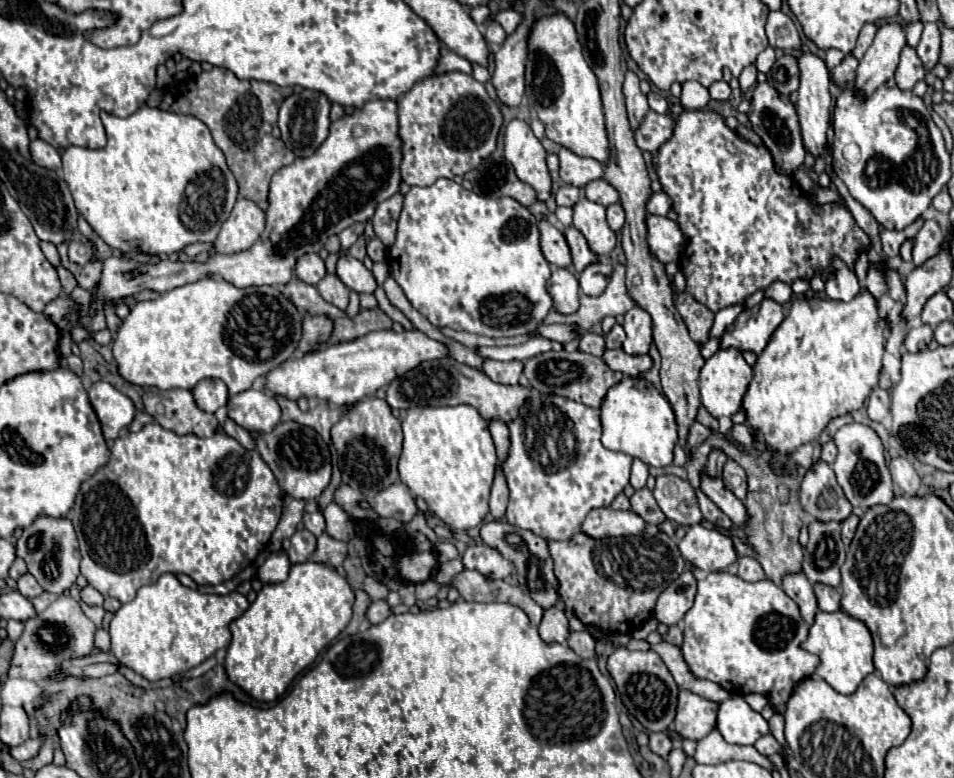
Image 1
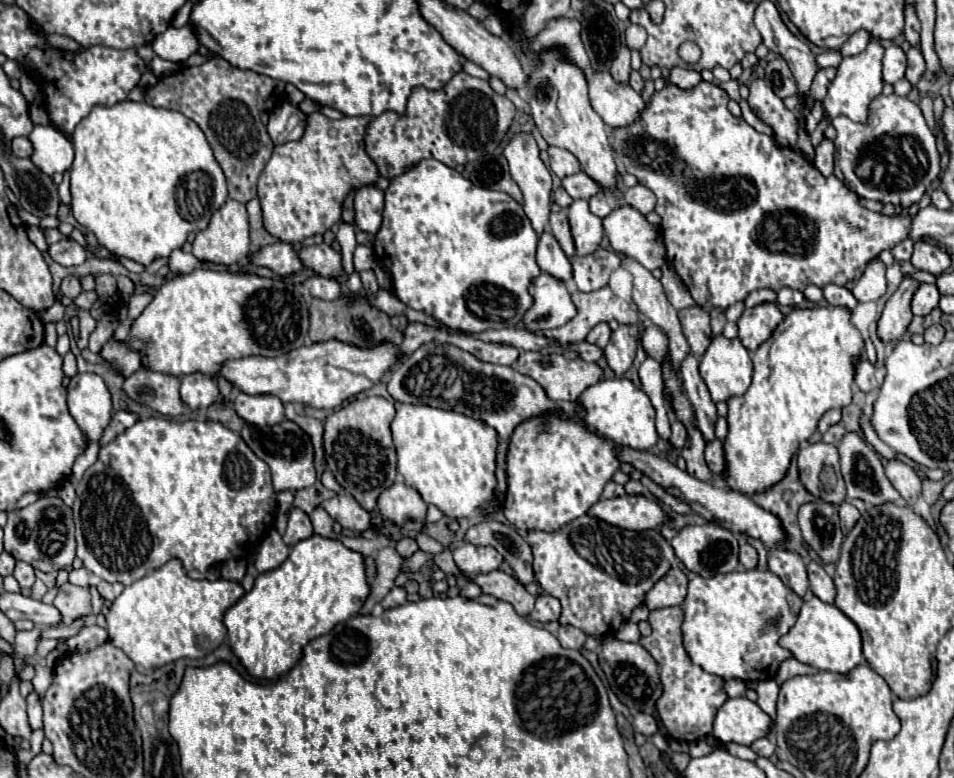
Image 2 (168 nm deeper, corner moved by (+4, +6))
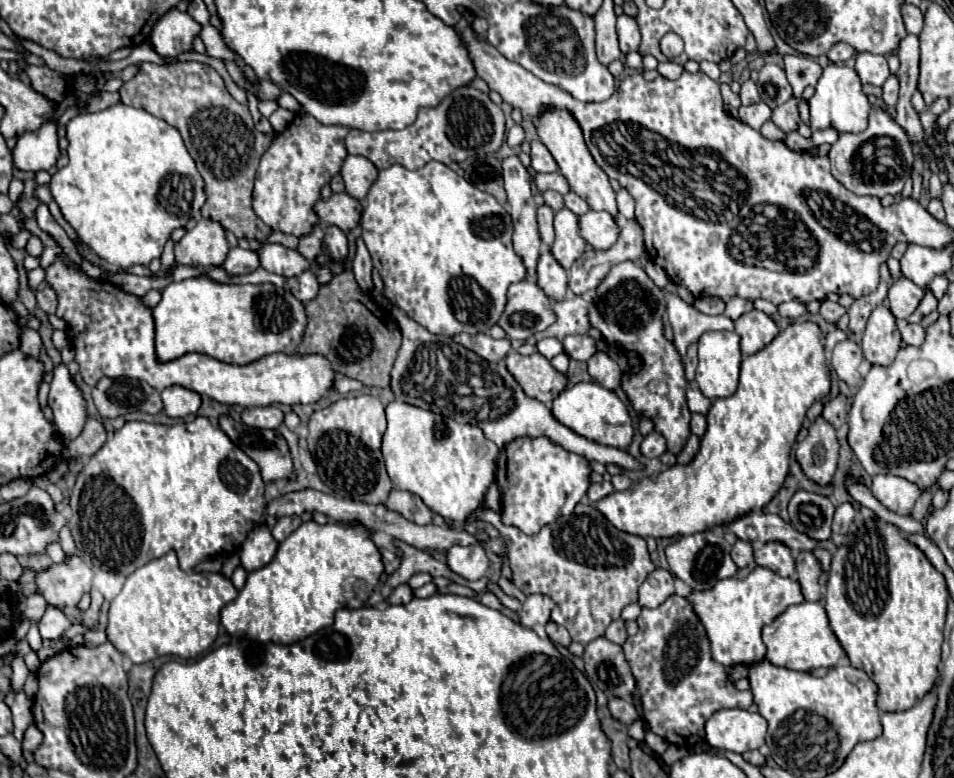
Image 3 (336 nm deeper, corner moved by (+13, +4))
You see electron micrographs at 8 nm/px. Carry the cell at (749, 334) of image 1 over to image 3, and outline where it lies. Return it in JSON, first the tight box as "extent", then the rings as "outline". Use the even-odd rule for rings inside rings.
{"extent":[734,310,778,356],"outline":[[[760,310],[742,314],[734,324],[734,332],[740,336],[740,350],[744,356],[758,352],[778,334],[778,326],[774,324],[774,320]]]}

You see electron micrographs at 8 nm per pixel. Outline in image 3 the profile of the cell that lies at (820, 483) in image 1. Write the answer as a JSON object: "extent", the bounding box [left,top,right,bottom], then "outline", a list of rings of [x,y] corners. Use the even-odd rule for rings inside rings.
{"extent":[796,416,838,486],"outline":[[[820,416],[808,430],[808,436],[796,446],[796,460],[808,480],[830,486],[838,464],[838,440],[836,430]]]}

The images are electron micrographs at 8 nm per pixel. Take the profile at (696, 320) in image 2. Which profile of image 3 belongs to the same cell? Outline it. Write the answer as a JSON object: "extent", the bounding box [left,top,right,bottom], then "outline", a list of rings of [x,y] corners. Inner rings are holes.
{"extent":[684,344,698,382],"outline":[[[690,344],[690,346],[688,346],[688,356],[686,356],[686,360],[684,360],[684,370],[686,370],[686,380],[688,380],[688,382],[694,380],[696,364],[698,364],[698,360],[696,360],[696,344]]]}

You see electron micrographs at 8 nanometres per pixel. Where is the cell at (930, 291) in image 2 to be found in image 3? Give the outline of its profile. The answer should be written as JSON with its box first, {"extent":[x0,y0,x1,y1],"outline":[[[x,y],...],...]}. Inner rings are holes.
{"extent":[888,278,926,320],"outline":[[[900,278],[890,286],[888,292],[888,302],[890,302],[890,310],[898,320],[908,318],[920,304],[920,300],[924,298],[926,290],[916,286],[912,280],[908,278]]]}

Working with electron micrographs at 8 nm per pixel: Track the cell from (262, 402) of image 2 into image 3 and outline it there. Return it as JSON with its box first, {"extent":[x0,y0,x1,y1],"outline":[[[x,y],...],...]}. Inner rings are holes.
{"extent":[242,406,284,428],"outline":[[[252,406],[242,410],[242,422],[250,428],[276,428],[284,420],[278,406]]]}

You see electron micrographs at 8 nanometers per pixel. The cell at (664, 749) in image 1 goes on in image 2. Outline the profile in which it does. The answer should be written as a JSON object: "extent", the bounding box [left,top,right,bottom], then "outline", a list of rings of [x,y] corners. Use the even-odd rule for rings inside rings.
{"extent":[633,712,657,736],"outline":[[[637,712],[633,716],[633,726],[637,732],[643,732],[645,736],[651,736],[657,732],[657,722],[651,714],[645,714],[645,712]]]}

